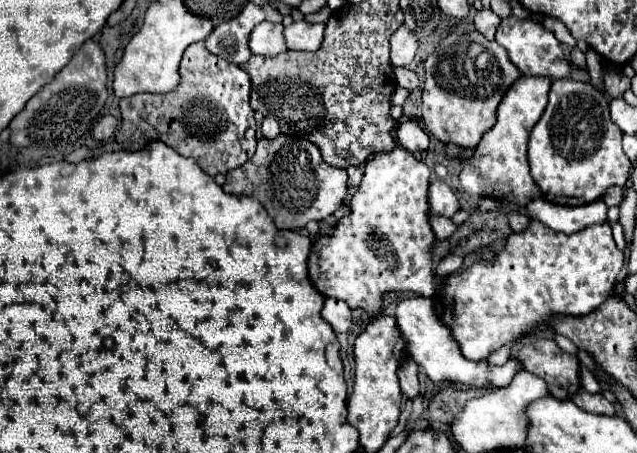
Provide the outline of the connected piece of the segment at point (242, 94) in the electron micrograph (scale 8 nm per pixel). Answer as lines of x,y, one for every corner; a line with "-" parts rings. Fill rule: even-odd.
203,42
191,44
181,60
181,88
173,94
137,94
121,98
121,128
117,144
123,150
141,150
151,140
163,140
179,154
193,158
207,174
227,174
243,166
255,154
255,118
249,104
251,80
249,74
211,54

